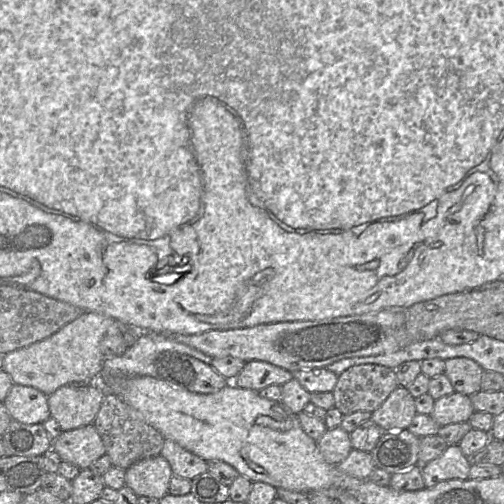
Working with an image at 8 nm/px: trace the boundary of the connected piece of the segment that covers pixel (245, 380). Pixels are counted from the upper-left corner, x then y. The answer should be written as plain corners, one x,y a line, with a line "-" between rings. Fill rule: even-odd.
253,360
245,363
241,372
232,382
240,388
259,392
270,385
282,386
293,378
293,373
279,366

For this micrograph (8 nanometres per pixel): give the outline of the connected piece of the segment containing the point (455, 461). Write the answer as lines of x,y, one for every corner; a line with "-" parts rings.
449,445
441,456
420,467
424,487
432,488
446,480
469,479
471,463
458,445

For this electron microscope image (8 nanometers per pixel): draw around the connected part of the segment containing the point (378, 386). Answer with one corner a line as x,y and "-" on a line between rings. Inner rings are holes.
377,364
355,365
338,376
336,385
332,391
334,407
343,415
354,412
370,412
376,410
399,386
395,369
390,369

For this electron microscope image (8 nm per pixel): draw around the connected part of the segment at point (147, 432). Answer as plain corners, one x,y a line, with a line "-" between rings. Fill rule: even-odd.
105,392
101,407
92,422
99,433
112,466
128,469
131,465
146,458
160,455
165,438
121,397

